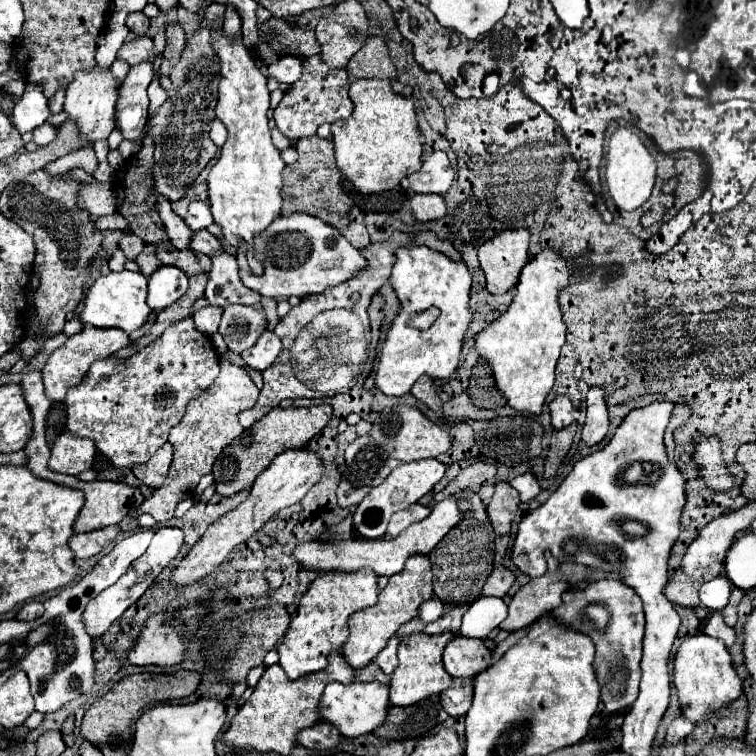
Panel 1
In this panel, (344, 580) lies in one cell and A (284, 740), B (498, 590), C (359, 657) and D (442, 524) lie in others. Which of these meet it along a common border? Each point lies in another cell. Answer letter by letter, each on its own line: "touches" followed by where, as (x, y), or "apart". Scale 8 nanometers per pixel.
A: touches (308, 673)
B: apart
C: touches (355, 612)
D: touches (351, 571)

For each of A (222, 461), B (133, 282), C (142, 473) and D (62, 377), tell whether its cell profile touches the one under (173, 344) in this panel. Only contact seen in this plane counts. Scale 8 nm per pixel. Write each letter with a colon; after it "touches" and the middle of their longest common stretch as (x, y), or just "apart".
A: apart
B: apart
C: touches (151, 456)
D: touches (85, 376)

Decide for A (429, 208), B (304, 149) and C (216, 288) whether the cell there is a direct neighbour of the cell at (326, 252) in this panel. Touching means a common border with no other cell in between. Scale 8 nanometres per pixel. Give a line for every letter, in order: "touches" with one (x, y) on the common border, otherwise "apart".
A: apart
B: touches (315, 217)
C: touches (242, 281)

